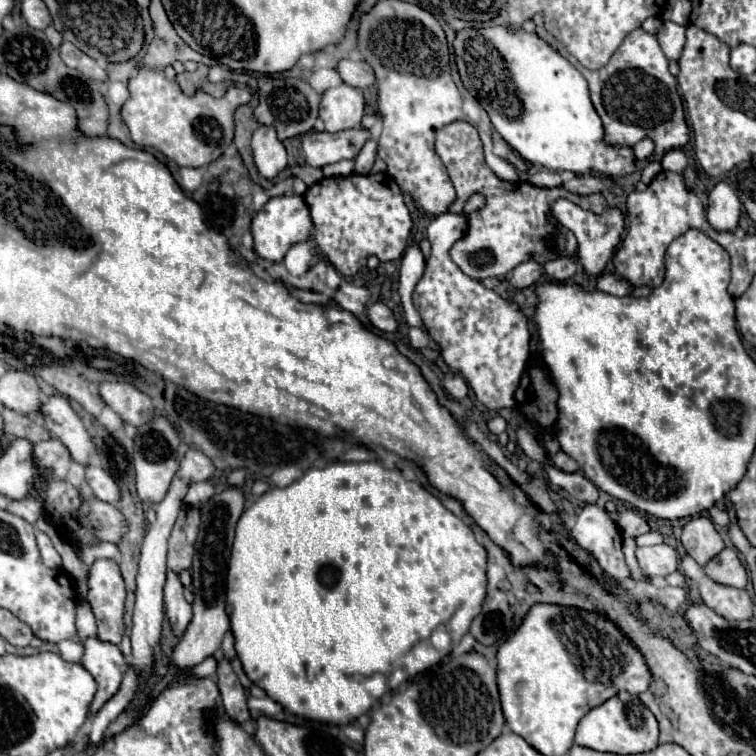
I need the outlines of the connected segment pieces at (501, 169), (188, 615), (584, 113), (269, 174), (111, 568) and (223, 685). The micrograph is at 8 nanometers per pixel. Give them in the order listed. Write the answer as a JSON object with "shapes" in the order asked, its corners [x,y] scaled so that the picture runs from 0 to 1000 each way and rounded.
{"shapes":[[[[635,173],[635,181],[638,181],[638,189],[640,189],[640,210],[646,213],[646,221],[656,229],[656,234],[667,237],[667,239],[685,239],[685,226],[667,210],[656,208],[651,202],[651,184],[648,184],[648,176],[646,173]]],[[[222,755],[222,766],[217,774],[217,806],[220,816],[225,821],[228,837],[233,843],[241,843],[249,824],[254,821],[254,803],[241,787],[241,771],[230,755]]],[[[638,36],[606,41],[601,54],[603,86],[614,115],[635,134],[648,152],[653,171],[664,184],[683,197],[696,213],[717,218],[728,226],[757,226],[757,229],[794,229],[802,234],[828,234],[841,226],[839,197],[828,192],[804,192],[799,187],[799,165],[780,134],[778,110],[772,99],[738,73],[725,57],[709,44],[683,41],[675,44],[669,36]]],[[[344,165],[333,179],[333,205],[347,234],[362,237],[378,218],[381,205],[360,165]]],[[[127,739],[119,750],[116,766],[116,800],[122,803],[130,824],[130,845],[159,851],[164,840],[164,769],[159,750],[148,739]]],[[[288,869],[288,909],[291,909],[291,925],[296,943],[315,959],[331,951],[328,935],[325,935],[325,917],[317,906],[315,896],[310,893],[304,874],[296,869]]]]}

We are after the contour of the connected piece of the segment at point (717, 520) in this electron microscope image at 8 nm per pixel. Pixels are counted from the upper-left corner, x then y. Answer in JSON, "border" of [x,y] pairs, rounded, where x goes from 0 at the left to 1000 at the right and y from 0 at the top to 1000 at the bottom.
{"border":[[[944,669],[937,676],[937,679],[939,687],[942,690],[944,690],[946,694],[955,697],[958,701],[962,701],[966,688],[960,676],[954,676]]]}

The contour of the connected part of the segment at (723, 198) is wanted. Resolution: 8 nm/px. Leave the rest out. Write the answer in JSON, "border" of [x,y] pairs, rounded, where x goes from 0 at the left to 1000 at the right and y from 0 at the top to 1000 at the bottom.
{"border":[[[950,239],[937,261],[937,292],[950,306],[971,306],[979,287],[979,266],[960,239]]]}

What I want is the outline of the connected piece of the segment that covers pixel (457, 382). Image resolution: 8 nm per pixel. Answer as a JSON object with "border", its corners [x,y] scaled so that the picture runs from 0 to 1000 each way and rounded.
{"border":[[[590,493],[587,499],[587,515],[601,525],[601,528],[614,528],[619,520],[619,507],[614,504],[614,499],[608,499],[608,493]]]}

